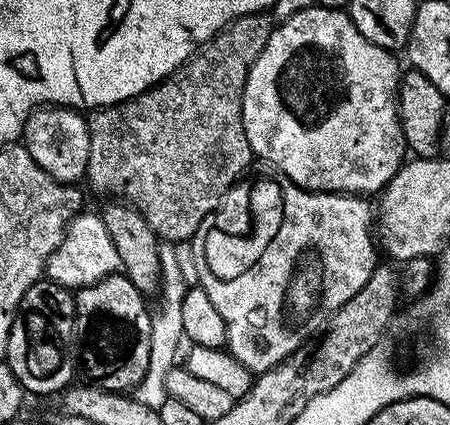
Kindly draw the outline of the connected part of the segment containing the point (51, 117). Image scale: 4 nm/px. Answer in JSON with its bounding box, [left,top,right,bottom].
[22,107,90,185]

